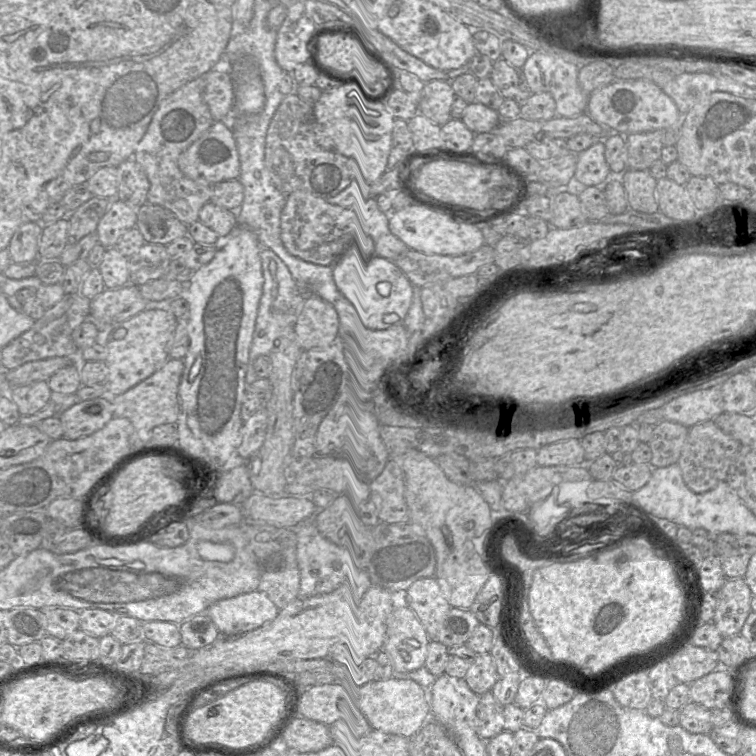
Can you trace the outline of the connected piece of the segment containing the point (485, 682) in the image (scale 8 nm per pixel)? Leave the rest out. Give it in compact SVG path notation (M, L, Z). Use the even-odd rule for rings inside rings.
M489 653L477 654L464 677L469 688L478 695L491 691L499 679L495 661Z

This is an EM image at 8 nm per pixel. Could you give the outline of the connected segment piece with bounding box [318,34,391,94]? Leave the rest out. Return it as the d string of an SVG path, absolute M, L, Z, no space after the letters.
M348 35L322 36L318 43L318 58L336 71L356 76L369 94L379 94L391 85L389 71L372 62L360 41Z

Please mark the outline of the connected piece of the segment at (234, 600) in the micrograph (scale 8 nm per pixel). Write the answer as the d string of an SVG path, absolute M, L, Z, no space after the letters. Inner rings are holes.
M257 590L219 600L210 605L206 613L221 636L236 636L269 623L279 609L266 593Z

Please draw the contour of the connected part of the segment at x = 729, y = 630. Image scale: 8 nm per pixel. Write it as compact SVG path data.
M744 578L727 579L718 591L718 605L712 623L723 638L739 635L752 612L753 595Z

